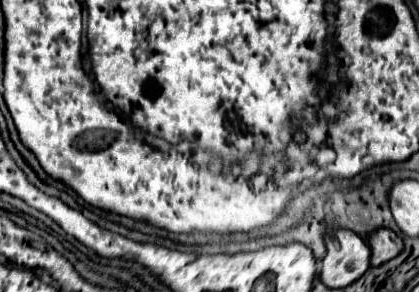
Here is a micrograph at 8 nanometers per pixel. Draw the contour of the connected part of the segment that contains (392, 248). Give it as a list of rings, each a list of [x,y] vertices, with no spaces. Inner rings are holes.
[[[377,228],[367,236],[367,244],[371,248],[371,266],[379,266],[399,254],[403,248],[401,238],[389,228]]]

